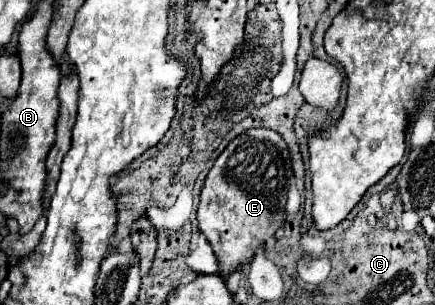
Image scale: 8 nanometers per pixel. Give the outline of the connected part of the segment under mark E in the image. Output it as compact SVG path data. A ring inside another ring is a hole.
M248 129L228 143L208 171L196 217L200 231L206 235L220 261L222 277L250 261L256 247L274 237L284 225L290 167L288 147L276 131Z

